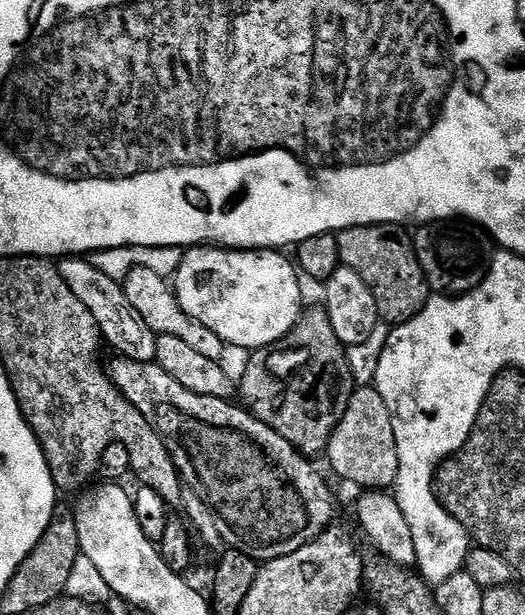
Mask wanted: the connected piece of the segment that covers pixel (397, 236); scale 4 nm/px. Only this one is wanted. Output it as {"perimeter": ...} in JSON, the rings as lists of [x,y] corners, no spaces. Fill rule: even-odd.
{"perimeter":[[[373,223],[367,227],[349,227],[347,231],[339,231],[336,235],[341,266],[351,267],[367,283],[368,289],[375,295],[379,317],[383,324],[407,323],[426,306],[428,298],[428,280],[418,260],[416,243],[411,232],[409,235],[406,231],[409,230],[397,223]]]}

